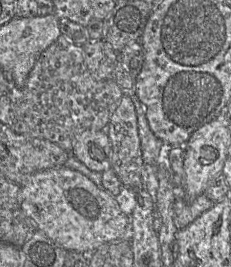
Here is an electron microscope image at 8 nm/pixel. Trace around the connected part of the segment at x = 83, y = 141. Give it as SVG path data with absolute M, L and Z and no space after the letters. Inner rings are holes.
M85 130L74 139L72 149L80 162L92 171L104 172L111 168L112 145L105 130Z

